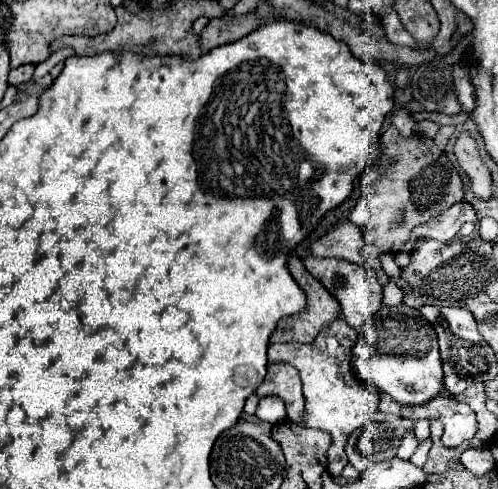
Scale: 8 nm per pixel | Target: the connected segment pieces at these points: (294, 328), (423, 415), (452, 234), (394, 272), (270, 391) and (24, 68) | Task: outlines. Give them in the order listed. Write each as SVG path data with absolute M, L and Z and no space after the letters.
M290 256L288 268L290 268L292 276L296 278L296 282L300 284L300 288L302 288L306 296L308 296L308 304L306 304L306 308L304 308L302 312L294 314L294 316L288 316L288 318L282 318L282 320L278 322L278 332L274 332L274 334L270 336L270 342L272 342L272 344L285 342L312 343L316 336L318 336L322 324L332 324L332 320L336 320L336 316L342 316L340 304L334 300L334 296L332 296L312 274L308 274L308 270L304 268L304 264L300 262L298 256Z
M390 396L380 398L380 410L398 414L412 420L440 420L444 424L442 442L448 448L456 448L476 434L476 414L468 404L462 404L450 396L436 396L420 406L400 406Z
M460 202L460 204L452 206L452 208L448 208L446 212L442 212L440 216L436 216L436 220L432 220L432 222L428 222L424 226L418 226L412 232L412 240L396 252L413 251L418 238L436 238L440 242L450 242L450 240L456 238L462 224L466 224L466 222L476 224L478 216L476 216L476 210L472 208L472 204Z
M382 252L380 255L380 261L383 270L388 275L388 278L402 290L402 292L408 292L408 284L404 284L404 278L402 278L401 269L395 262L390 252Z
M268 364L268 374L264 382L258 386L256 394L264 396L278 396L286 404L286 414L290 422L302 424L304 422L304 396L300 376L294 366L290 364Z
M22 64L20 68L12 68L12 72L10 72L10 76L8 76L8 82L10 82L12 86L16 86L16 84L26 84L26 82L32 78L34 70L36 70L34 64Z

